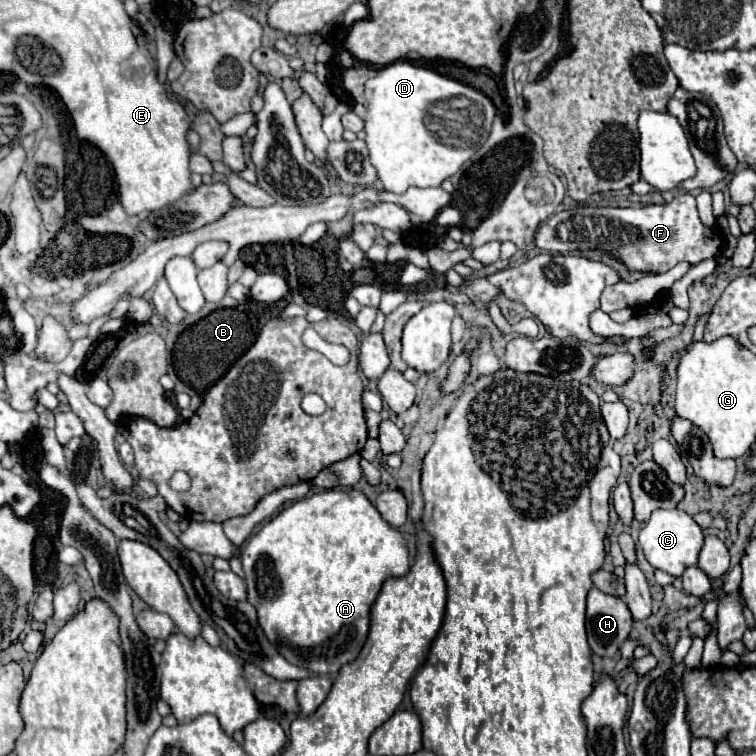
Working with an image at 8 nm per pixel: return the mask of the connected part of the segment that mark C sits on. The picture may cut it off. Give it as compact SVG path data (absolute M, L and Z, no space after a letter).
M679 508L655 510L649 522L641 528L637 544L643 548L643 554L653 568L663 570L671 576L681 576L685 568L697 564L697 556L703 546L703 530L687 512Z

